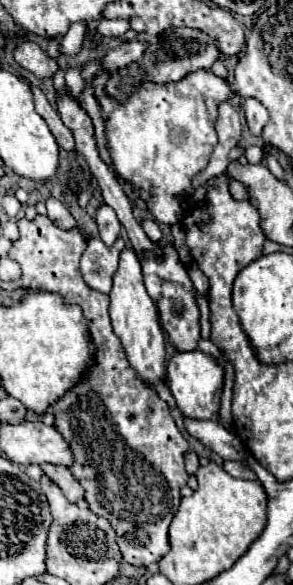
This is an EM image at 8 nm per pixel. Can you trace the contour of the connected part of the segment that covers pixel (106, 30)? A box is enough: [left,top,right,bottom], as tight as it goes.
[97,19,130,38]

